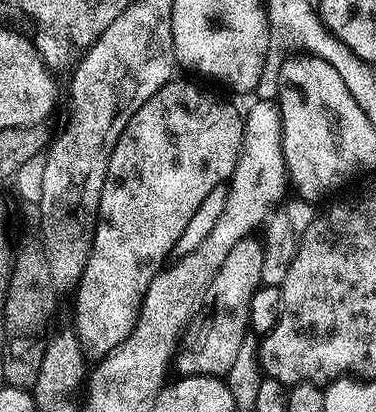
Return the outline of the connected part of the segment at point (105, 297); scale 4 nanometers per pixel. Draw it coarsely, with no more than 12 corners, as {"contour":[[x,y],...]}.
{"contour":[[181,77],[108,161],[72,326],[132,333],[158,272],[233,175],[245,124]]}

